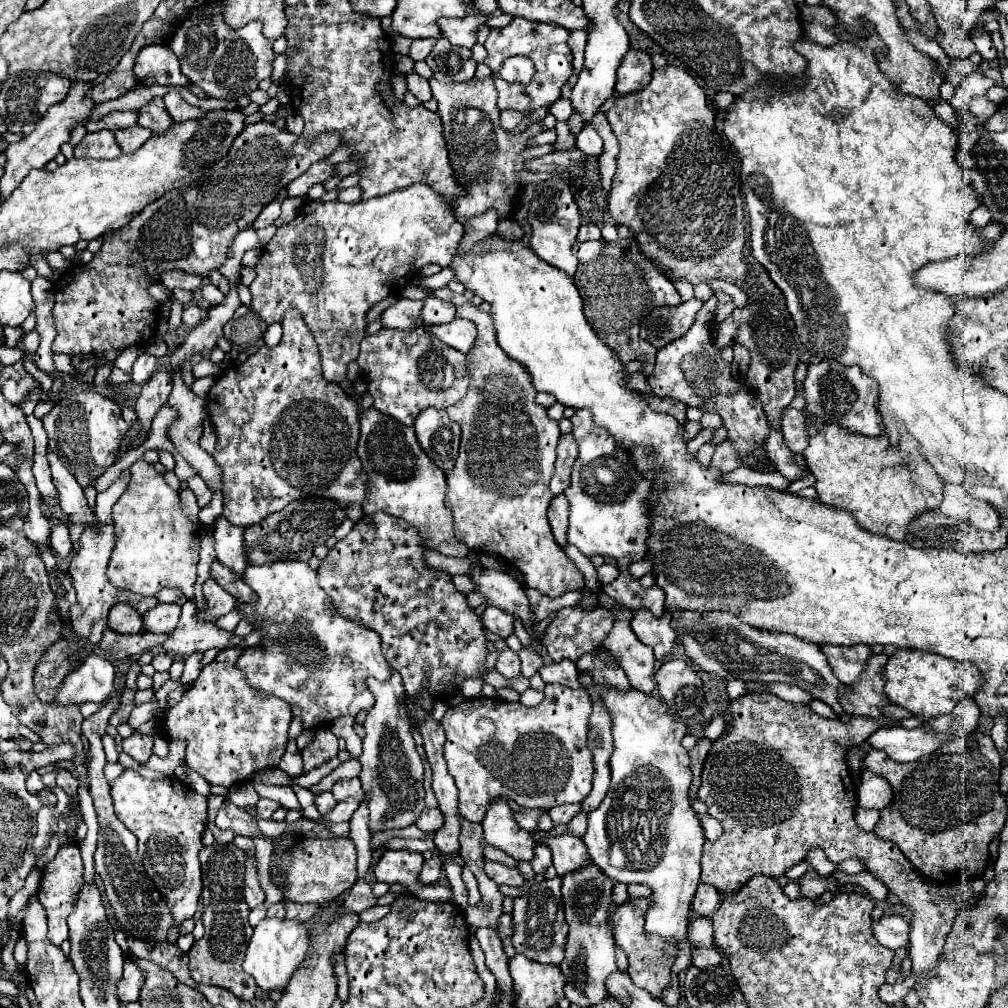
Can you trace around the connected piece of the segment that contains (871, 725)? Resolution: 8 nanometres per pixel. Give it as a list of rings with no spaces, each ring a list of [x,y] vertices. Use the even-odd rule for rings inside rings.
[[[747,693],[747,695],[739,697],[739,699],[733,699],[733,701],[729,703],[729,709],[725,711],[725,717],[727,717],[727,727],[725,727],[723,735],[713,743],[713,747],[711,747],[707,759],[705,759],[705,767],[703,767],[703,775],[701,775],[703,783],[701,783],[701,787],[699,787],[699,799],[709,807],[709,815],[715,817],[715,819],[723,825],[723,829],[725,829],[725,833],[719,837],[719,841],[713,841],[713,843],[711,843],[711,841],[705,841],[705,845],[703,845],[703,859],[701,859],[701,869],[703,869],[703,871],[701,871],[701,879],[703,879],[703,883],[713,885],[713,887],[715,887],[717,891],[721,891],[721,893],[733,893],[733,891],[739,891],[739,889],[745,885],[745,881],[749,881],[749,879],[755,877],[755,875],[781,877],[789,867],[801,863],[811,847],[821,847],[821,849],[827,853],[827,859],[831,859],[831,861],[835,861],[835,863],[841,863],[841,861],[845,861],[845,859],[849,859],[849,857],[857,857],[857,859],[863,861],[865,869],[867,869],[871,875],[875,875],[891,893],[895,893],[895,895],[903,901],[903,905],[911,911],[909,955],[911,955],[911,961],[913,961],[913,971],[915,971],[915,975],[921,977],[925,971],[933,969],[933,967],[937,965],[937,959],[939,959],[941,949],[943,949],[943,945],[945,945],[945,937],[949,935],[953,921],[961,915],[961,911],[965,911],[965,909],[971,907],[971,901],[973,901],[973,899],[981,897],[983,893],[975,893],[975,891],[969,889],[969,887],[945,887],[945,885],[943,885],[943,887],[937,887],[935,883],[925,883],[925,881],[921,879],[921,875],[913,869],[913,865],[911,865],[911,863],[903,857],[903,853],[897,849],[897,845],[893,845],[891,841],[883,841],[883,839],[877,837],[875,833],[867,833],[867,831],[863,831],[863,829],[857,827],[857,823],[855,823],[855,819],[853,819],[853,813],[855,813],[855,807],[857,807],[857,801],[855,801],[855,799],[857,799],[857,797],[855,797],[857,789],[855,789],[855,783],[853,783],[853,779],[851,779],[849,767],[845,765],[845,751],[847,751],[847,745],[849,745],[849,743],[861,745],[861,743],[869,737],[869,733],[875,733],[875,729],[879,727],[877,721],[869,721],[869,717],[851,717],[849,723],[843,723],[843,721],[839,721],[839,719],[823,719],[823,717],[819,717],[817,713],[813,713],[813,711],[809,709],[809,705],[803,705],[803,703],[787,703],[787,701],[783,701],[783,699],[779,699],[779,697],[771,695],[771,693]]]

